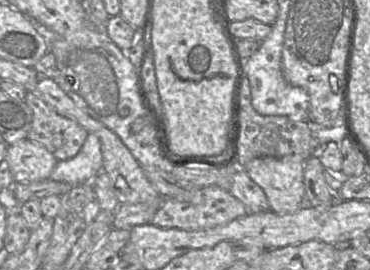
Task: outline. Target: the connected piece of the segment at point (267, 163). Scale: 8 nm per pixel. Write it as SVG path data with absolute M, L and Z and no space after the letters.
M259 157L244 167L265 192L270 211L284 215L305 205L304 160L299 157Z

